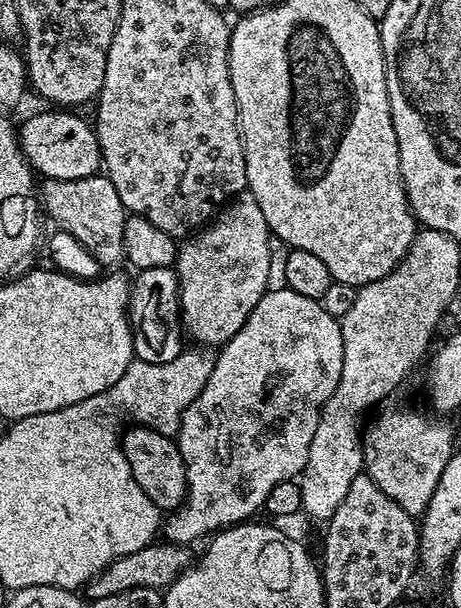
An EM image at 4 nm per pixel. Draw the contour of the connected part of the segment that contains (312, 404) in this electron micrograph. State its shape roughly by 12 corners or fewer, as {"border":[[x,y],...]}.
{"border":[[266,290],[175,440],[166,542],[248,522],[300,478],[340,320]]}

